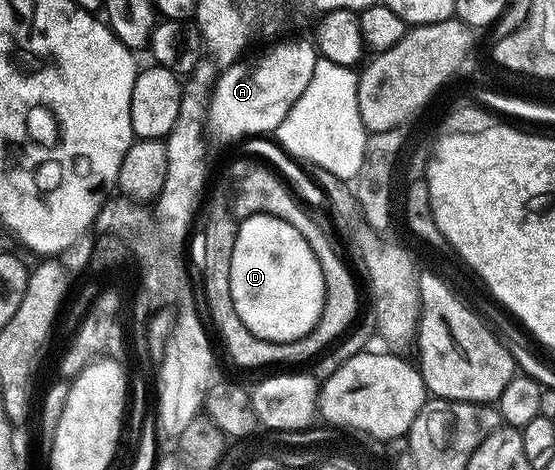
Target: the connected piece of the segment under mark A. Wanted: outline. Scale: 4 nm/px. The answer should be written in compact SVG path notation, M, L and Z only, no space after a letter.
M285 39L278 41L283 43L270 45L275 47L268 48L263 55L233 63L219 74L222 76L218 84L212 87L212 96L209 98L208 127L211 132L214 130L222 139L239 141L277 132L288 109L292 109L300 93L308 89L308 81L312 81L312 69L316 69L316 61L320 57L311 40L309 43L306 39Z

